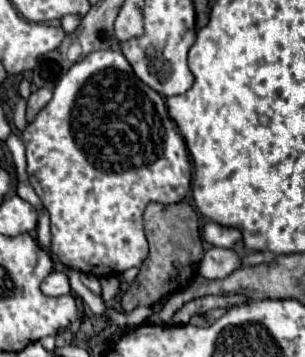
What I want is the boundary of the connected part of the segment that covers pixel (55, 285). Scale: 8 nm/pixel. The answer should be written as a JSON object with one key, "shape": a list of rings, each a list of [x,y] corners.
{"shape":[[[52,271],[40,285],[44,295],[50,297],[60,297],[60,295],[68,295],[70,293],[70,283],[64,271]]]}

